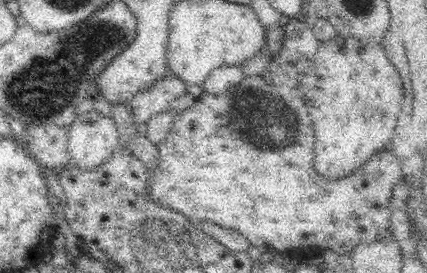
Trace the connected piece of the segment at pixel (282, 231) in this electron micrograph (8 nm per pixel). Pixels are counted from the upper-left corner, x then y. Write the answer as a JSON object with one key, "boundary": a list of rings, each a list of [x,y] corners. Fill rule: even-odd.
{"boundary":[[[296,18],[284,21],[284,42],[282,48],[271,57],[268,66],[257,75],[244,75],[244,78],[233,86],[232,92],[223,92],[219,95],[202,93],[195,99],[195,103],[176,114],[174,122],[166,136],[156,144],[158,151],[155,163],[146,165],[149,170],[149,200],[158,205],[170,208],[174,212],[178,212],[182,216],[186,216],[190,221],[214,223],[218,226],[229,228],[234,232],[242,235],[250,246],[257,248],[262,253],[279,254],[288,250],[294,250],[298,256],[304,256],[306,249],[316,252],[324,249],[330,249],[340,255],[350,257],[352,250],[362,242],[370,243],[376,241],[380,237],[386,237],[391,228],[390,221],[390,198],[394,184],[400,182],[403,176],[402,165],[398,162],[394,153],[390,149],[376,154],[372,160],[368,160],[364,166],[360,166],[360,170],[352,172],[352,176],[340,178],[340,180],[324,180],[320,176],[316,176],[314,168],[312,168],[312,156],[314,156],[314,129],[312,129],[312,121],[306,110],[304,93],[302,90],[302,82],[305,78],[306,67],[313,59],[314,53],[322,42],[316,37],[316,33],[306,26],[303,18]]]}

